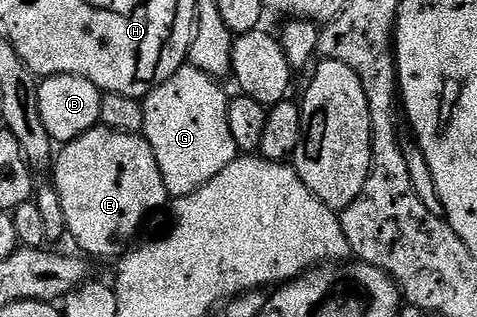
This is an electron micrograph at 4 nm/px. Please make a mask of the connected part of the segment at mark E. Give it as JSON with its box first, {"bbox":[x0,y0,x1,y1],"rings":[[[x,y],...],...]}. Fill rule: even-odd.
{"bbox":[52,127,168,256],"rings":[[[95,127],[59,149],[52,161],[52,184],[64,207],[67,234],[74,236],[83,254],[112,256],[118,249],[118,237],[132,236],[153,209],[168,201],[156,155],[139,134]]]}

